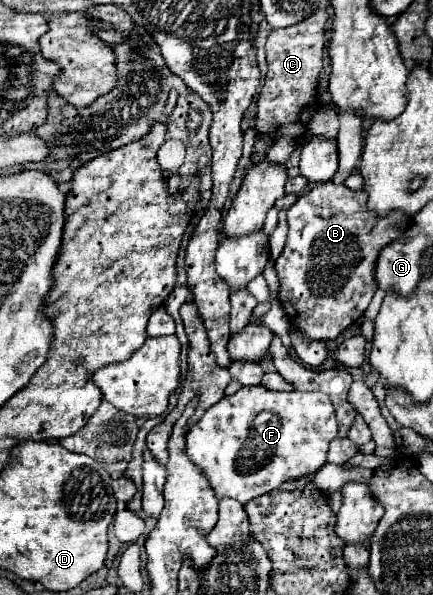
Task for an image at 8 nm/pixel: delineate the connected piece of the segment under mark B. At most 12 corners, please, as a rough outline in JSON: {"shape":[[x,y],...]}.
{"shape":[[324,182],[286,212],[276,260],[292,328],[334,340],[410,226]]}

